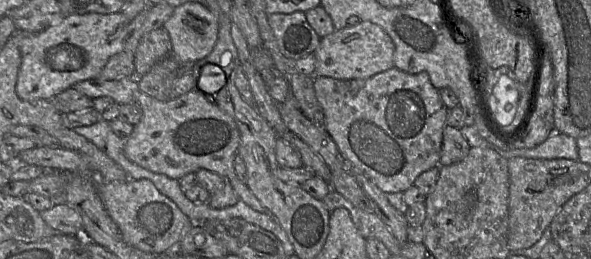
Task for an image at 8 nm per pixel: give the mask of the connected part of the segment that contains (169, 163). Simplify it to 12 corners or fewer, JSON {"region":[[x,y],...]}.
{"region":[[138,92],[131,162],[175,180],[200,169],[269,214],[236,175],[237,123],[202,92]]}

